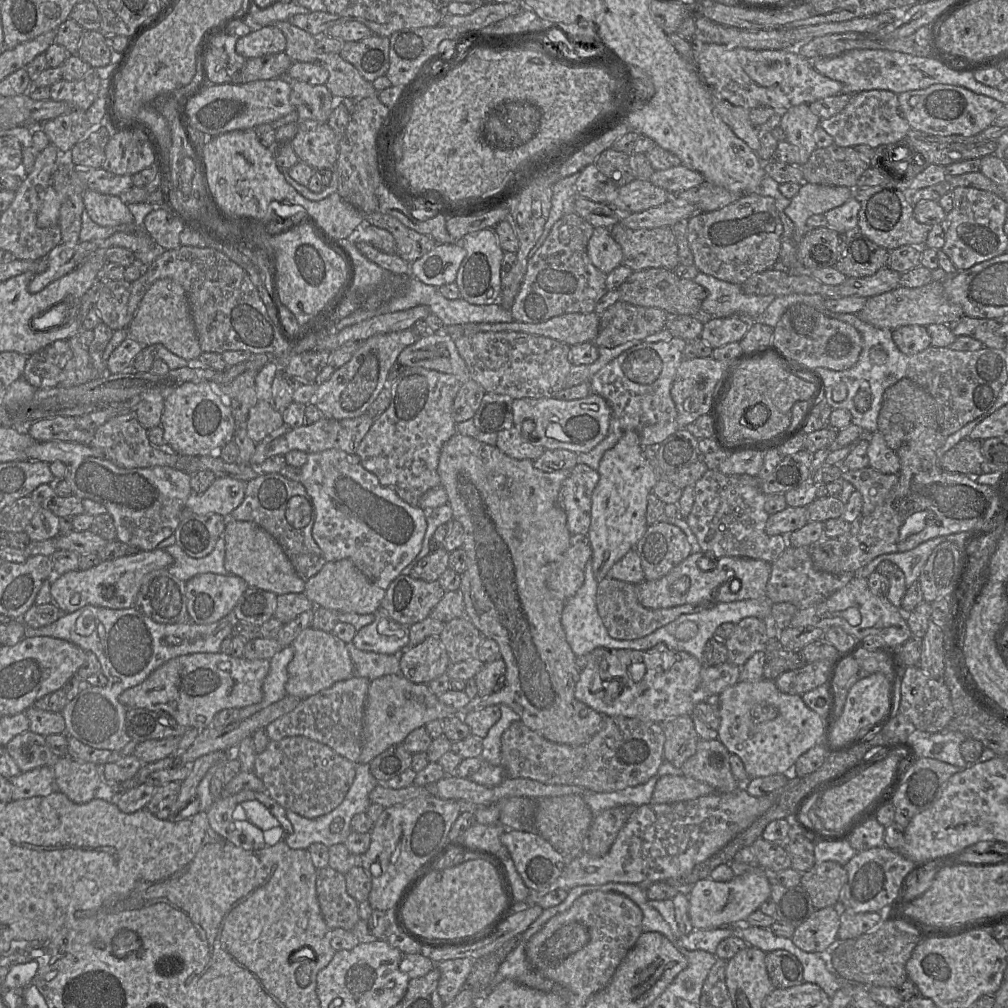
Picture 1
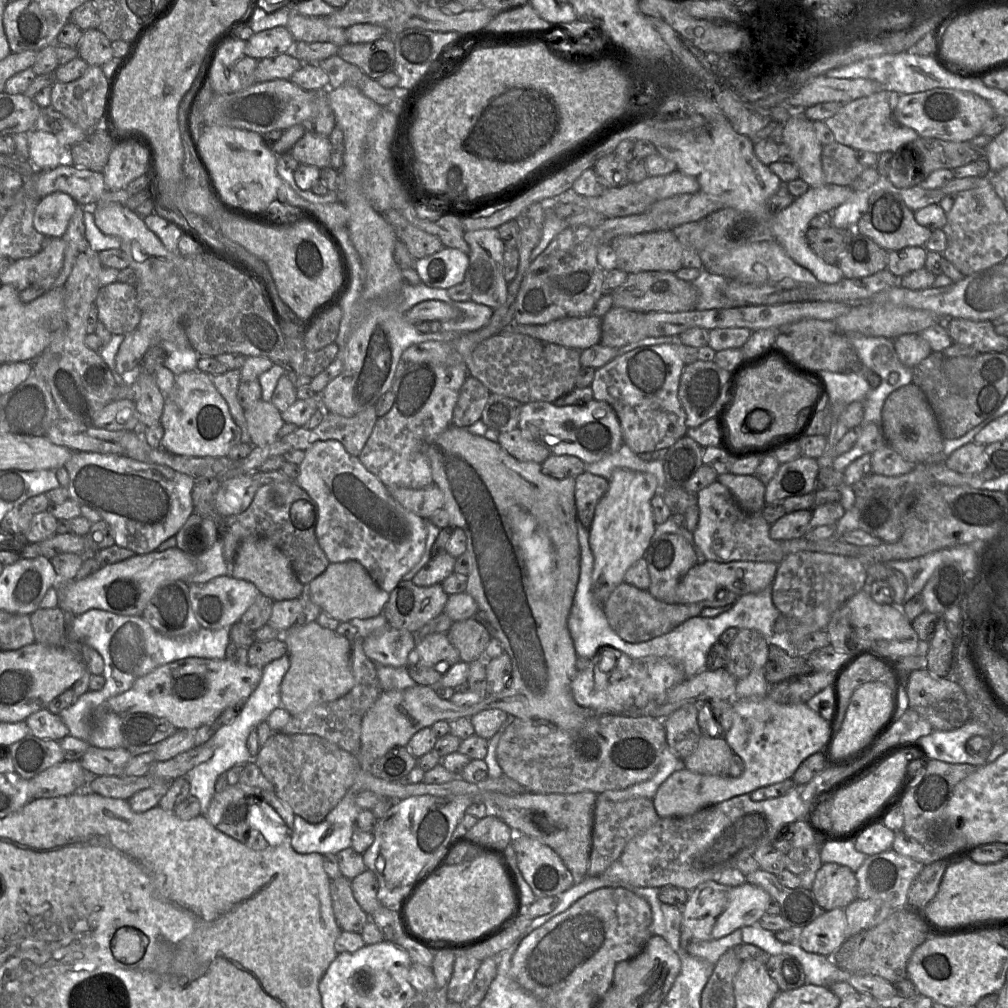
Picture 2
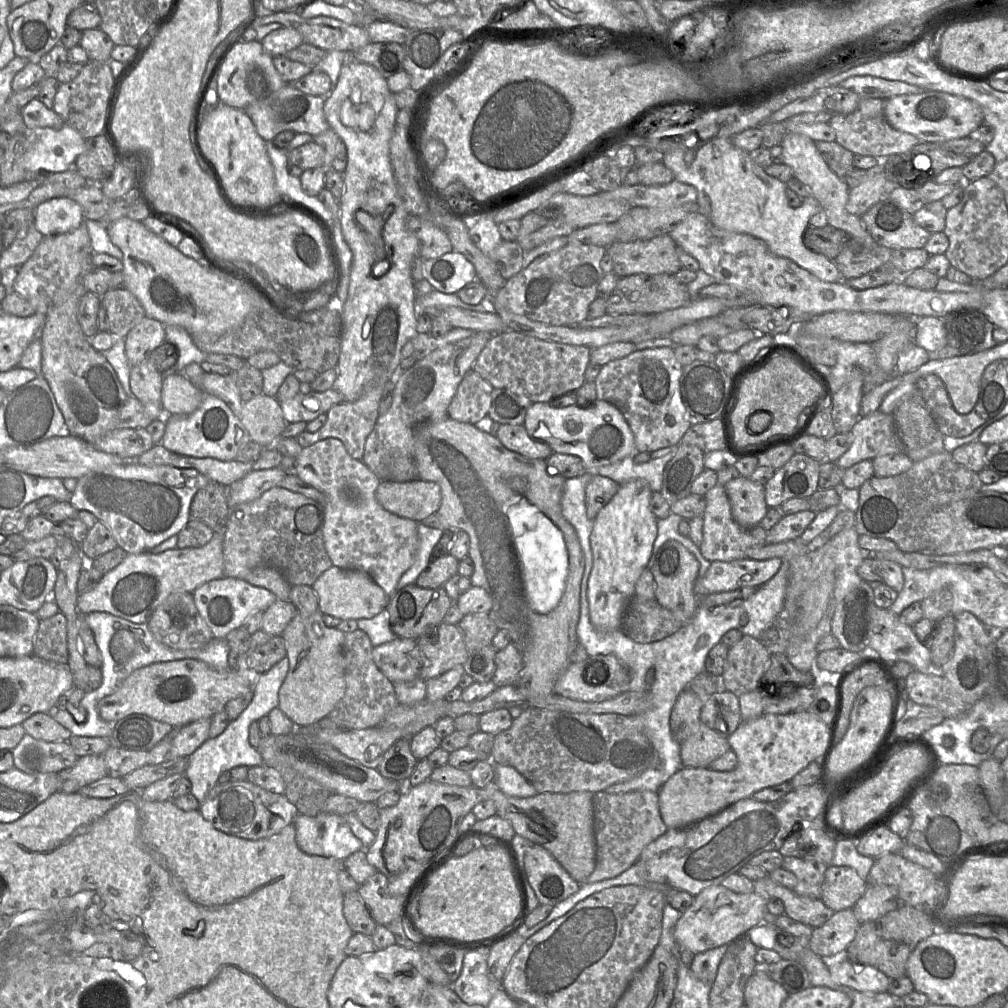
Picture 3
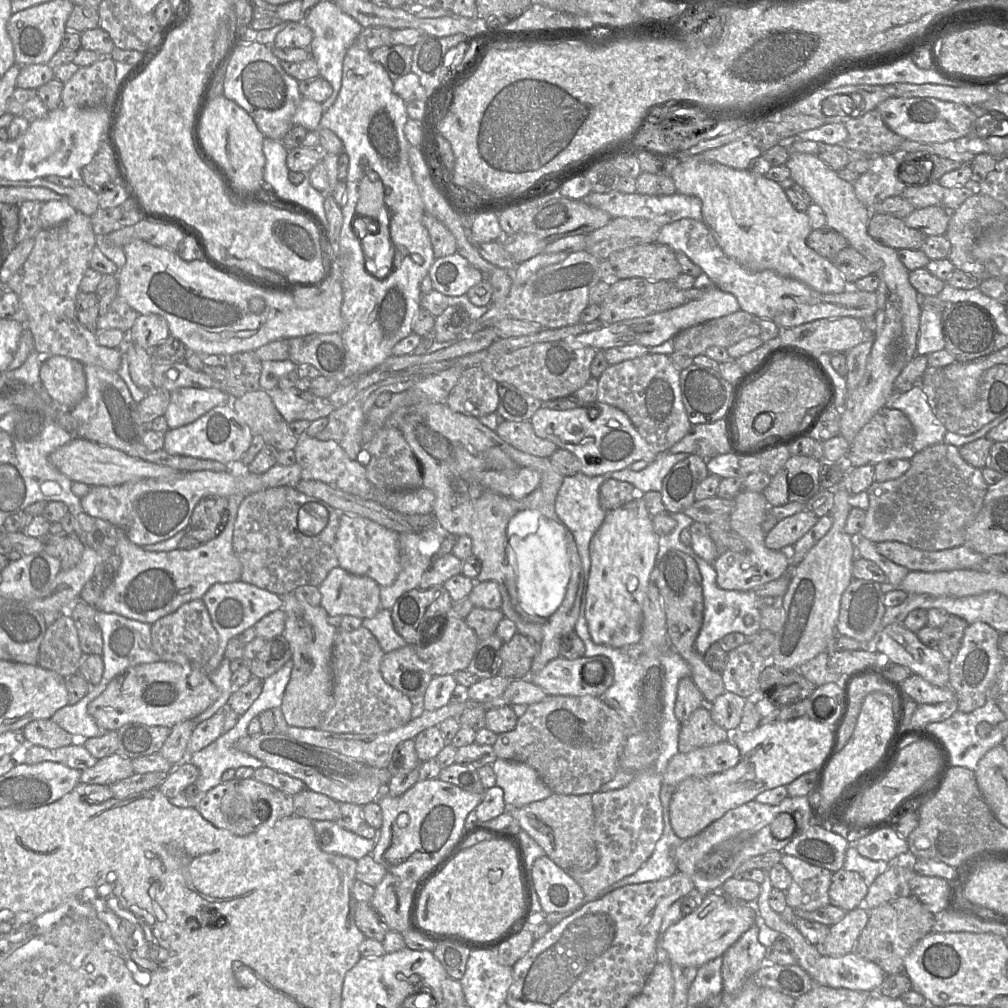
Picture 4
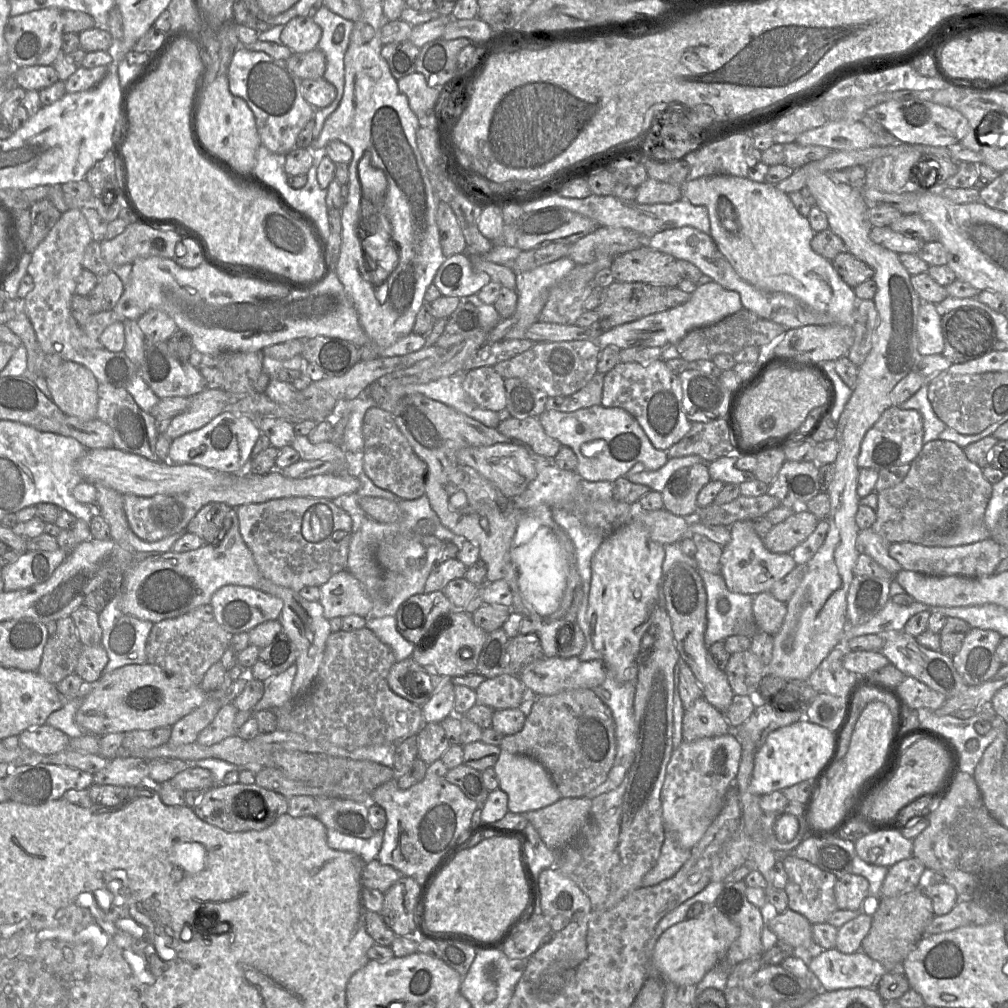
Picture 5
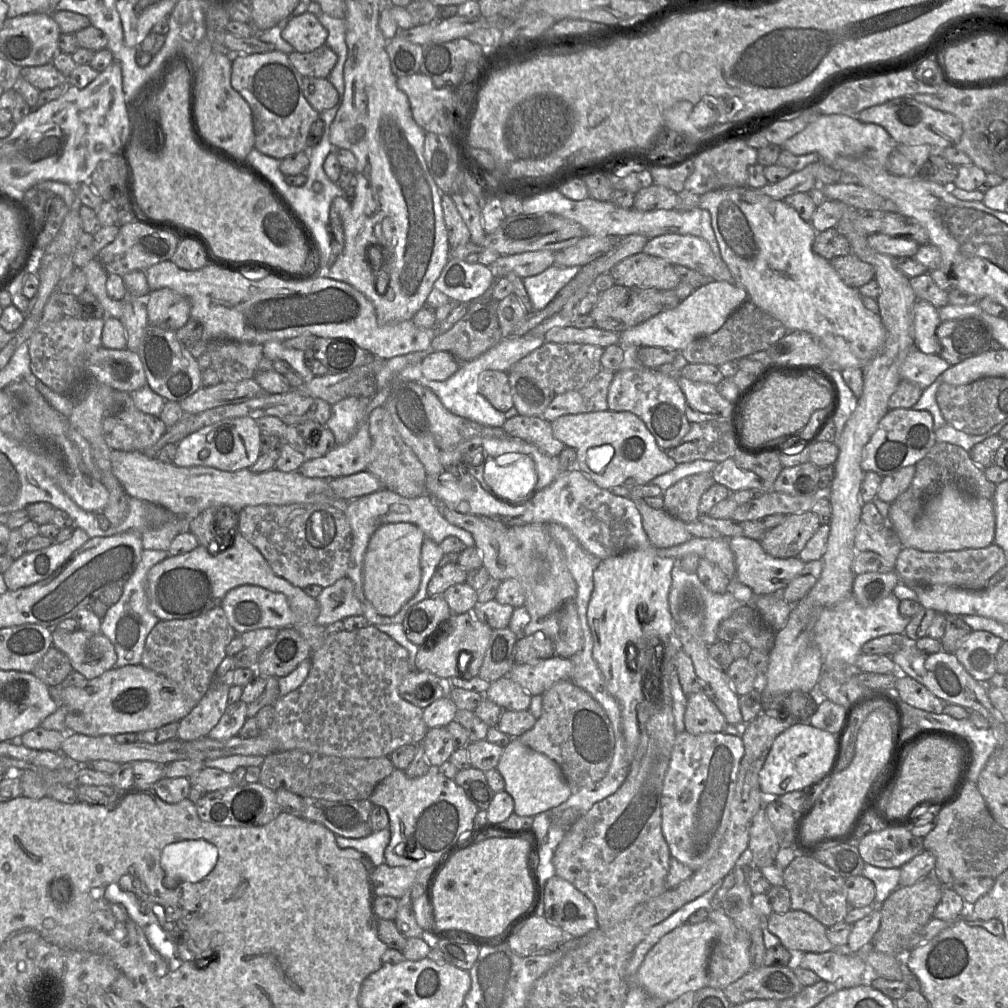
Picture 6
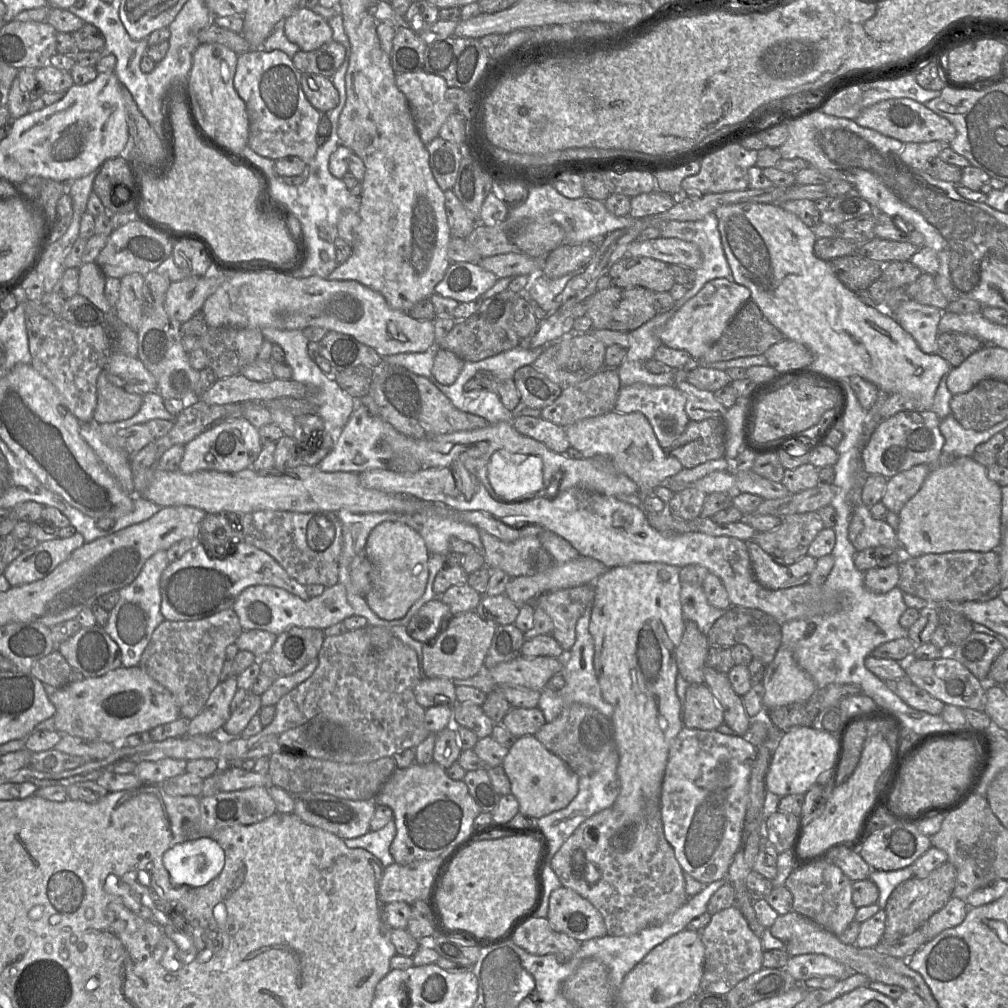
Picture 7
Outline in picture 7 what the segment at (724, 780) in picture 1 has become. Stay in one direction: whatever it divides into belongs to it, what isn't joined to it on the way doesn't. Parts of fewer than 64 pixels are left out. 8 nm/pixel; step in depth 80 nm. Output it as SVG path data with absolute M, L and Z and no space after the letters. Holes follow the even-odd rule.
M689 684L682 715L683 726L716 730L724 723L723 712L706 684Z

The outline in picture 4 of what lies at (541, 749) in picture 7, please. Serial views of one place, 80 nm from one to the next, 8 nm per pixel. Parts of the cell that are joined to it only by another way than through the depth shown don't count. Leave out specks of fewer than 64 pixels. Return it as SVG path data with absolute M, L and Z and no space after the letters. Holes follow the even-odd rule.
M497 758L492 764L496 786L503 790L506 811L543 800L553 792L530 766Z

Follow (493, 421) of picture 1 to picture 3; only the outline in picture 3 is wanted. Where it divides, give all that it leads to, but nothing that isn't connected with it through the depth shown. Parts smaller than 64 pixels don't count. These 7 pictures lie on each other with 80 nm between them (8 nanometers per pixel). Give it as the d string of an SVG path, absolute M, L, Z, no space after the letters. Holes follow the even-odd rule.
M494 389L488 416L500 425L523 425L526 412L532 404L526 397L505 389Z

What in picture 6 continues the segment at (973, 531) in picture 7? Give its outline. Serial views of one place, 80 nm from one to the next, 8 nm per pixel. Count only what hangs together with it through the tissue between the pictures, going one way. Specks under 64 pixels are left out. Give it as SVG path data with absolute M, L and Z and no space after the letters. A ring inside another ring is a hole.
M956 485L945 486L930 498L917 518L908 516L899 504L893 504L889 509L888 522L903 547L925 552L985 548L994 543L996 520L993 500L969 495Z

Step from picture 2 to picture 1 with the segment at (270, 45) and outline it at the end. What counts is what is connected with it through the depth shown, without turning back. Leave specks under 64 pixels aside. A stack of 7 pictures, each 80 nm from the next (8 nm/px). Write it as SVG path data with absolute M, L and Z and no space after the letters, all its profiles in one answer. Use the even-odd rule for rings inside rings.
M274 25L263 26L238 38L236 52L246 59L261 57L285 51L286 38L283 32Z

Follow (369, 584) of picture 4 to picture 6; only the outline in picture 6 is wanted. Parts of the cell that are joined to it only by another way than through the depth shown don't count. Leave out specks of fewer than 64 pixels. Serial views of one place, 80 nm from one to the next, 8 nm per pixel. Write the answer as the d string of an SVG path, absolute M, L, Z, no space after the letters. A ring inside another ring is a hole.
M346 576L323 588L315 599L319 603L316 618L318 625L327 626L350 616L363 615L363 607L355 594L354 584Z

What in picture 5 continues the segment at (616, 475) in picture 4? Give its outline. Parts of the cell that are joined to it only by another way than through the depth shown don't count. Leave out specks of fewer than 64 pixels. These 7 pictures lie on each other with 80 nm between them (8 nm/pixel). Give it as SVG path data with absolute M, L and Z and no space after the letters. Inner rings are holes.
M690 455L679 458L670 458L664 466L656 471L643 470L637 474L629 475L629 471L626 474L630 482L636 484L642 484L649 487L652 491L663 491L667 481L677 470L689 467L698 463L706 463L703 458L697 455Z

